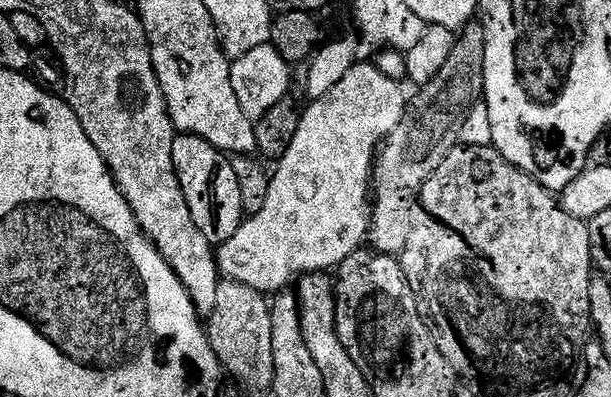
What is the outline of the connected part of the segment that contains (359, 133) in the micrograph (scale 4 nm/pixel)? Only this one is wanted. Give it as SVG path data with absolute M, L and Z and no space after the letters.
M365 60L359 61L346 75L344 80L340 80L340 84L336 84L336 88L332 88L332 92L328 92L324 96L313 99L309 104L310 107L301 111L299 120L299 130L296 132L295 139L292 140L291 147L284 156L276 162L278 171L272 174L270 179L270 187L268 188L268 198L264 203L264 208L260 212L256 212L254 217L247 217L241 228L236 232L236 236L232 236L232 240L221 243L217 247L216 257L218 259L218 269L223 279L247 284L254 291L260 291L265 295L279 293L290 282L293 283L303 274L330 272L341 266L342 261L348 256L352 256L352 252L363 249L364 243L367 241L370 233L370 212L372 209L372 171L376 161L376 155L386 137L390 135L396 128L396 124L400 124L400 120L406 111L406 103L408 94L401 90L400 82L396 79L390 79L384 72L378 70L377 66L368 63Z

